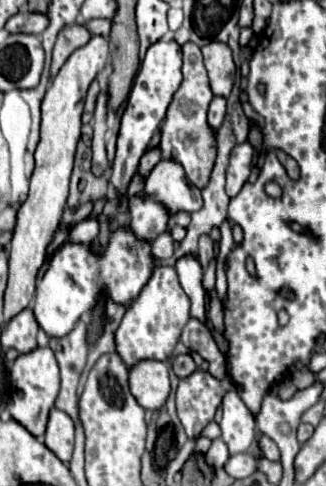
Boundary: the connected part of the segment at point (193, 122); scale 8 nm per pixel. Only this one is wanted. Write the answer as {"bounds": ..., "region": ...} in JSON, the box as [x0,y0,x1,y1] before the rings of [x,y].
{"bounds":[159,43,217,189],"region":[[[185,43],[183,45],[183,83],[167,109],[165,121],[159,127],[159,133],[161,133],[159,149],[163,159],[179,163],[185,169],[189,183],[193,183],[199,189],[203,189],[209,183],[211,171],[217,159],[217,133],[207,121],[207,109],[211,99],[213,99],[213,91],[209,85],[207,69],[203,65],[201,49],[195,43]]]}

